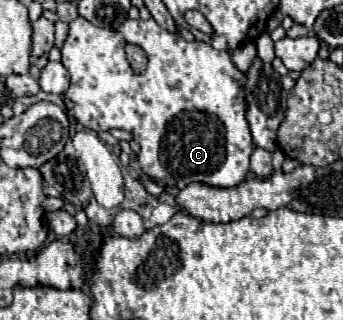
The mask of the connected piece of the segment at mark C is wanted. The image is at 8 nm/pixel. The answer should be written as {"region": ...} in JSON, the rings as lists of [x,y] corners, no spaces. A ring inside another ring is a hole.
{"region":[[[77,17],[69,23],[69,35],[67,35],[67,41],[65,45],[61,47],[61,63],[67,67],[69,75],[71,75],[71,85],[69,89],[65,91],[65,107],[67,107],[67,113],[73,115],[83,127],[91,129],[91,131],[109,131],[109,129],[125,129],[133,135],[133,139],[141,145],[141,151],[139,151],[139,165],[141,165],[141,171],[151,179],[155,181],[157,185],[161,187],[177,187],[177,189],[185,189],[187,185],[191,183],[205,183],[205,185],[211,185],[211,187],[221,187],[221,189],[231,189],[231,187],[237,187],[241,181],[245,181],[247,173],[249,173],[249,157],[255,149],[253,141],[251,141],[251,133],[249,133],[249,123],[245,119],[245,75],[237,69],[237,65],[233,63],[231,55],[227,51],[217,51],[213,49],[211,45],[207,43],[199,43],[199,41],[193,41],[193,43],[187,43],[183,41],[177,33],[171,33],[163,27],[159,27],[153,19],[127,19],[119,29],[99,29],[95,27],[93,23],[89,23],[87,19],[83,17]],[[125,45],[139,45],[145,55],[147,55],[147,67],[143,73],[135,73],[131,69],[131,65],[127,63],[127,57],[125,57]]]}

